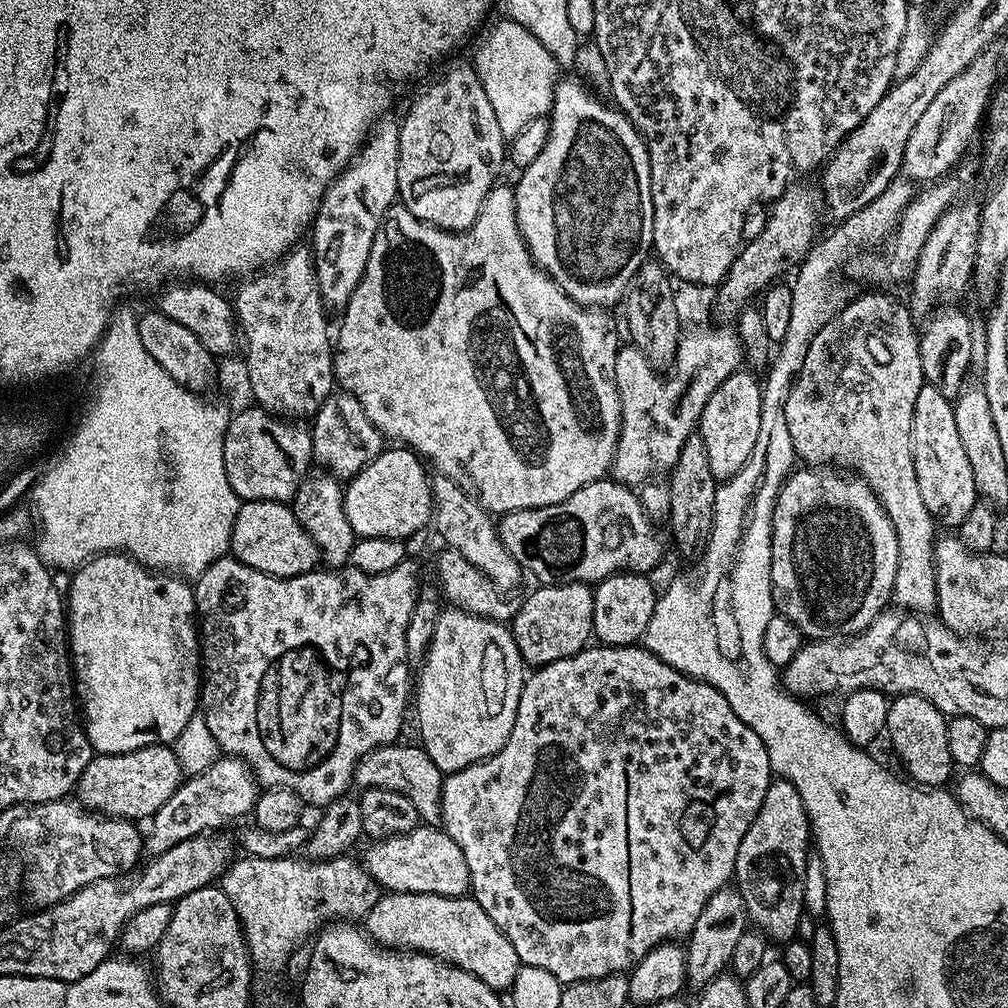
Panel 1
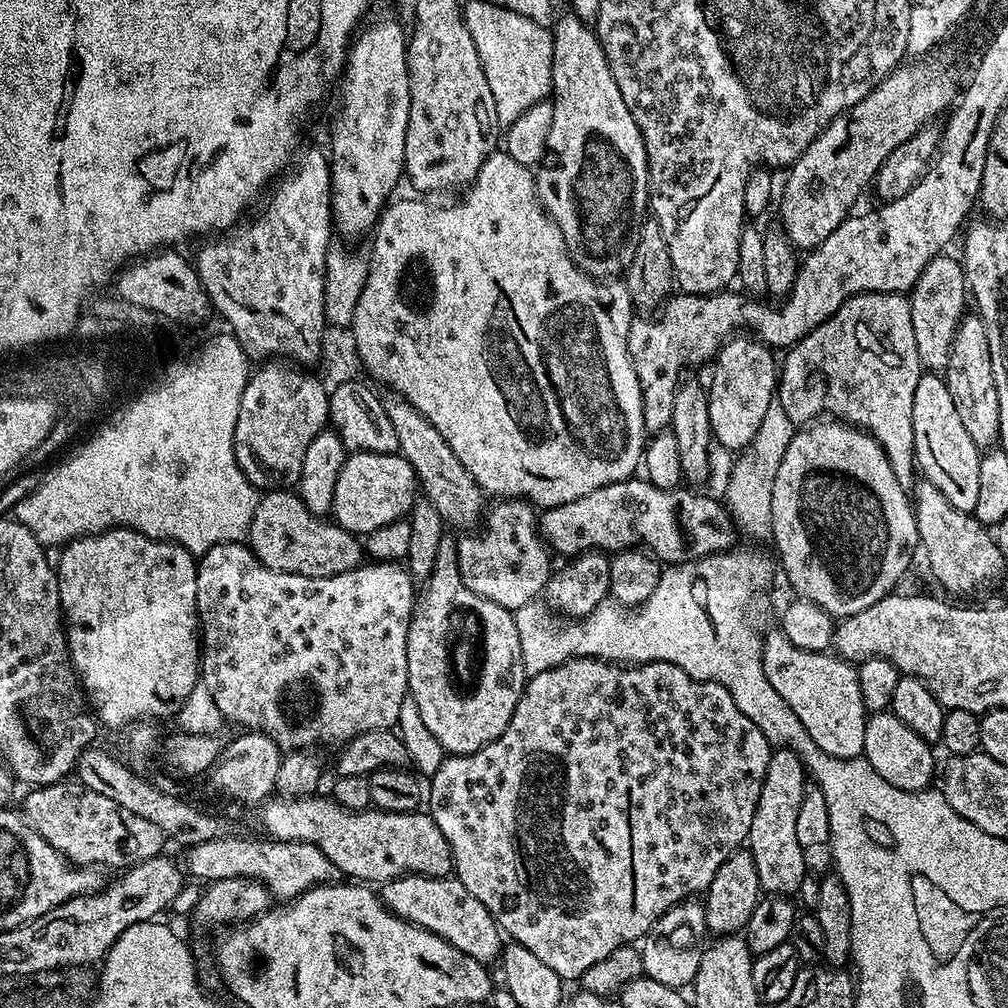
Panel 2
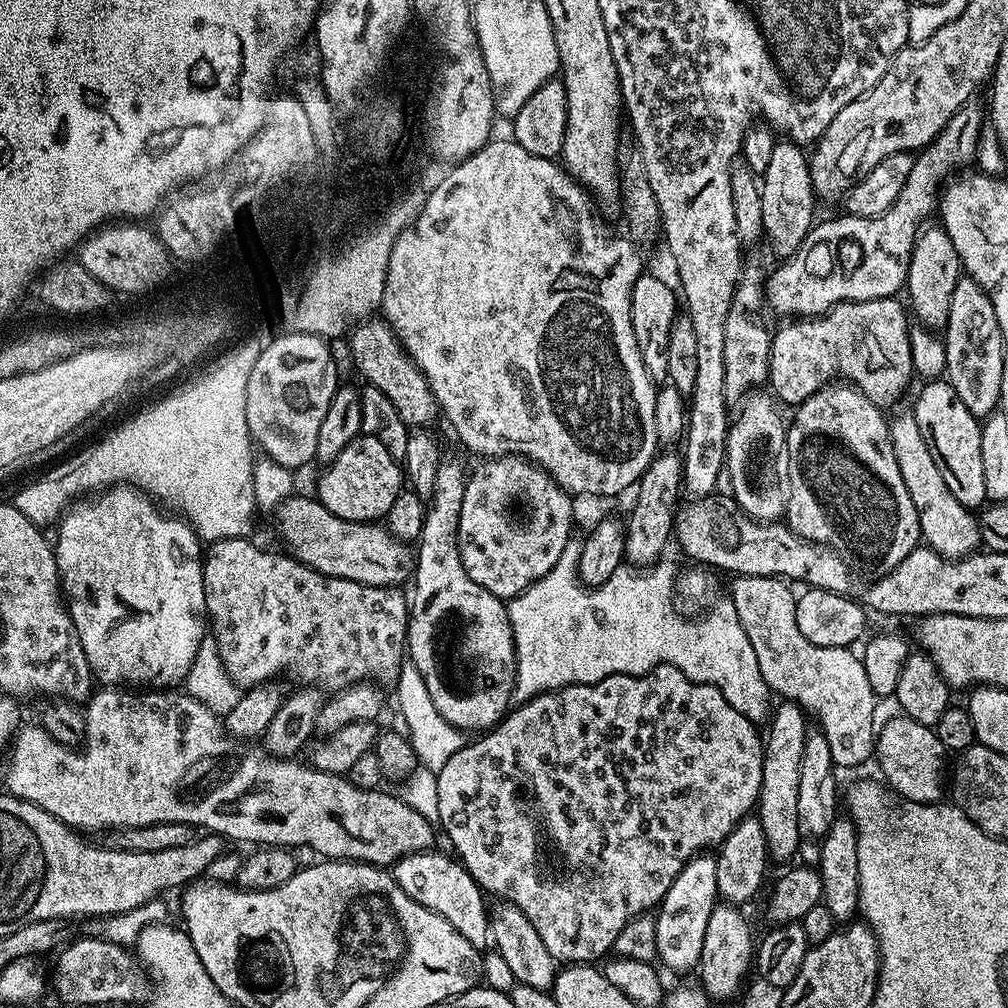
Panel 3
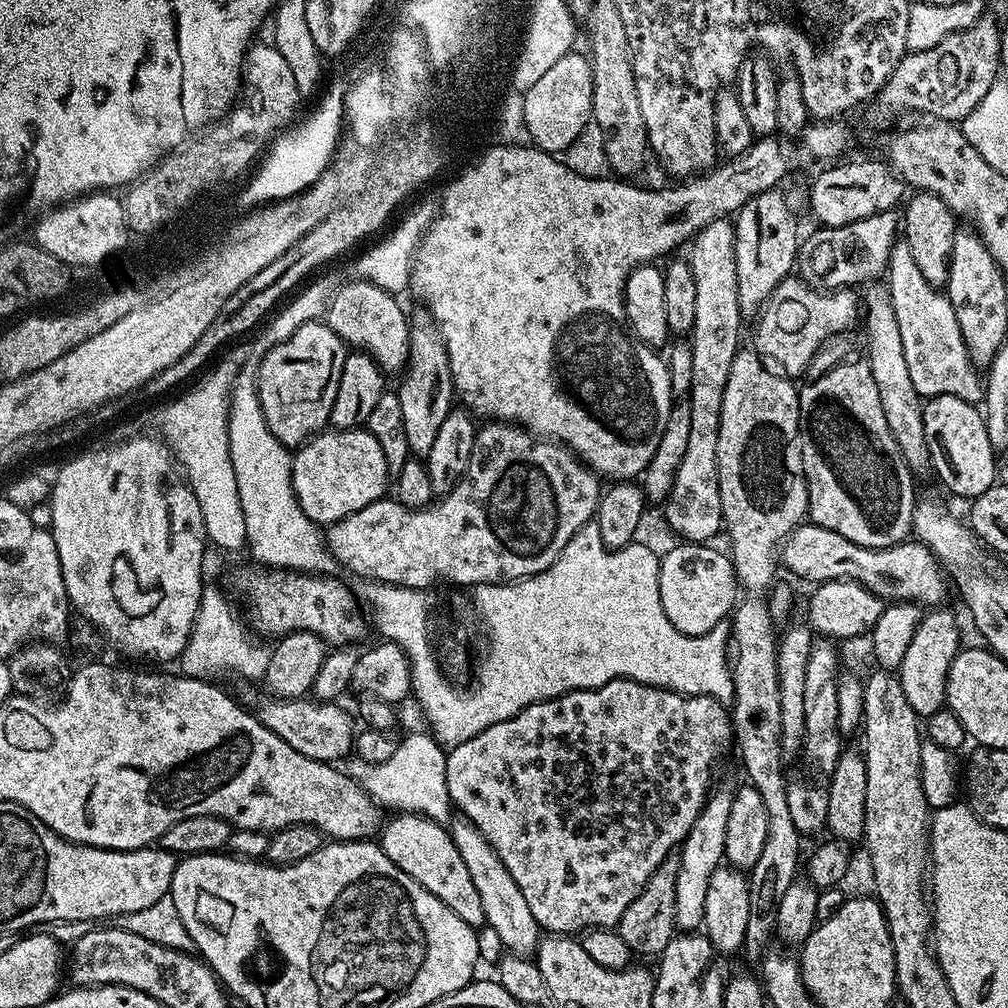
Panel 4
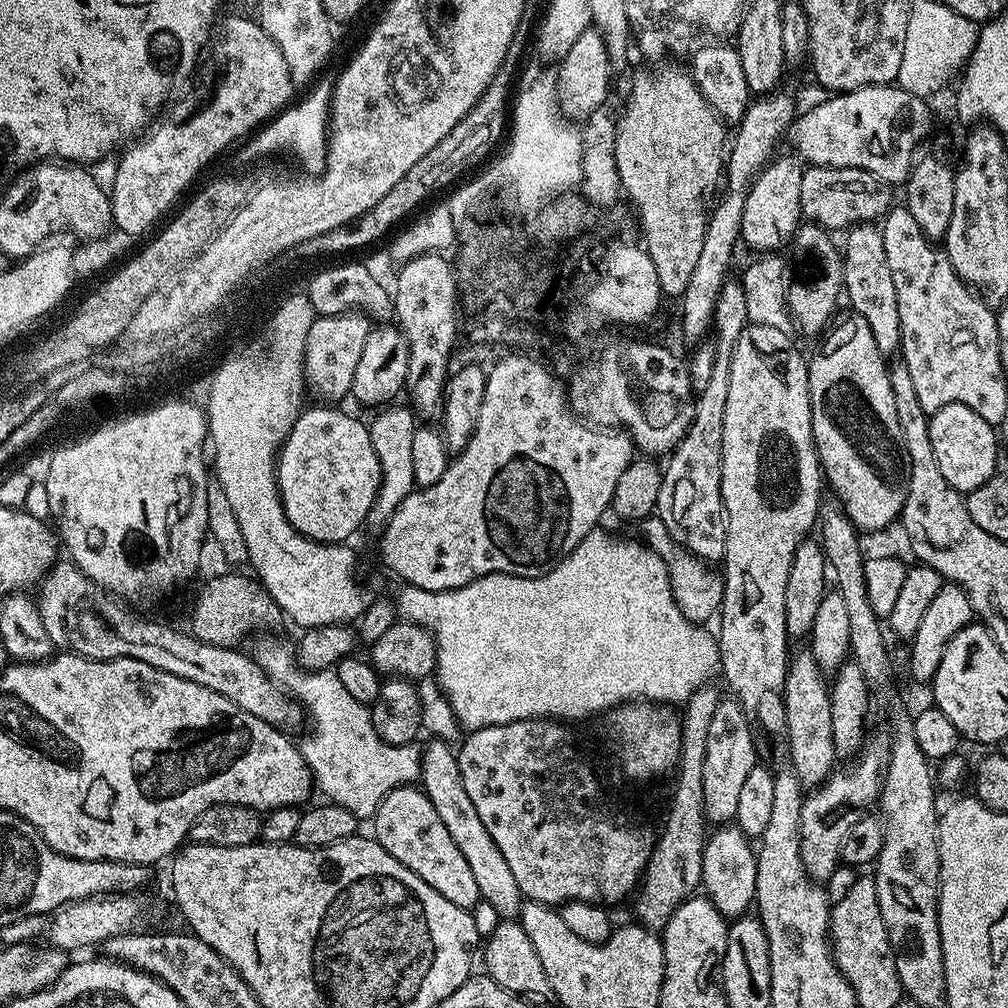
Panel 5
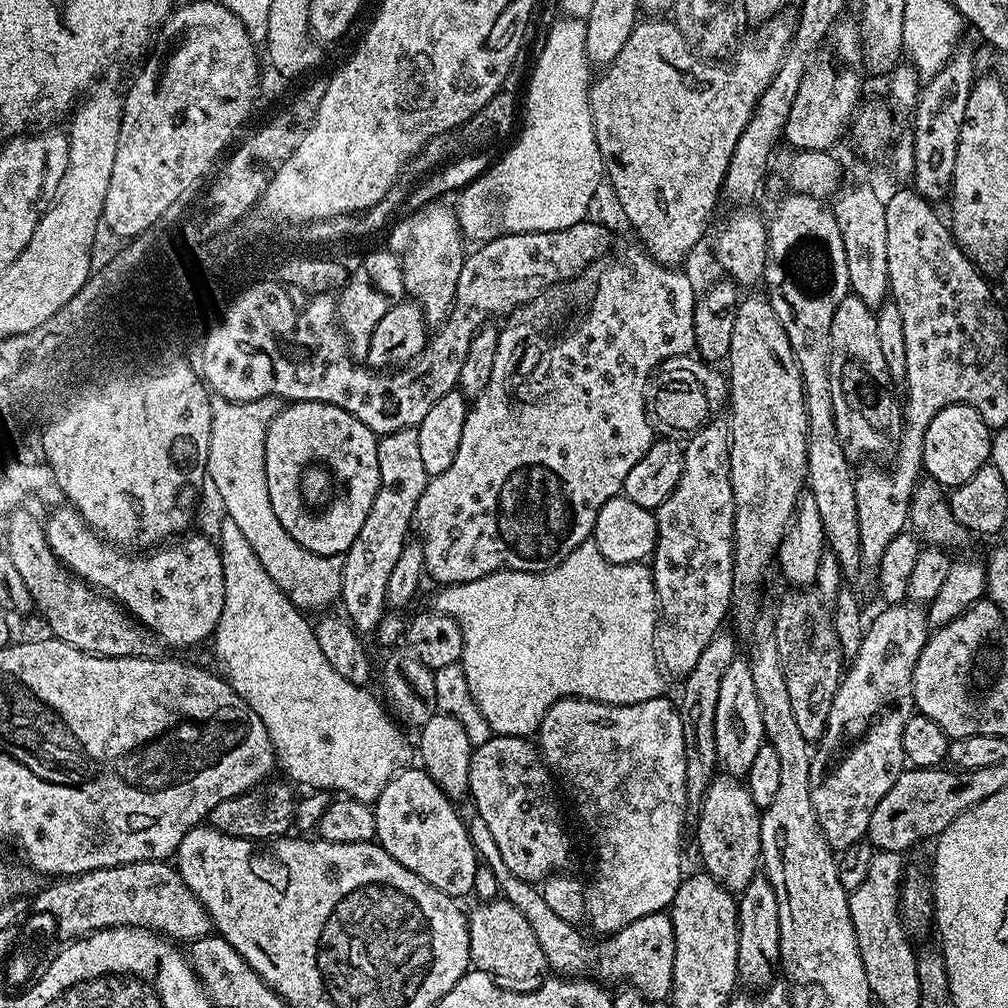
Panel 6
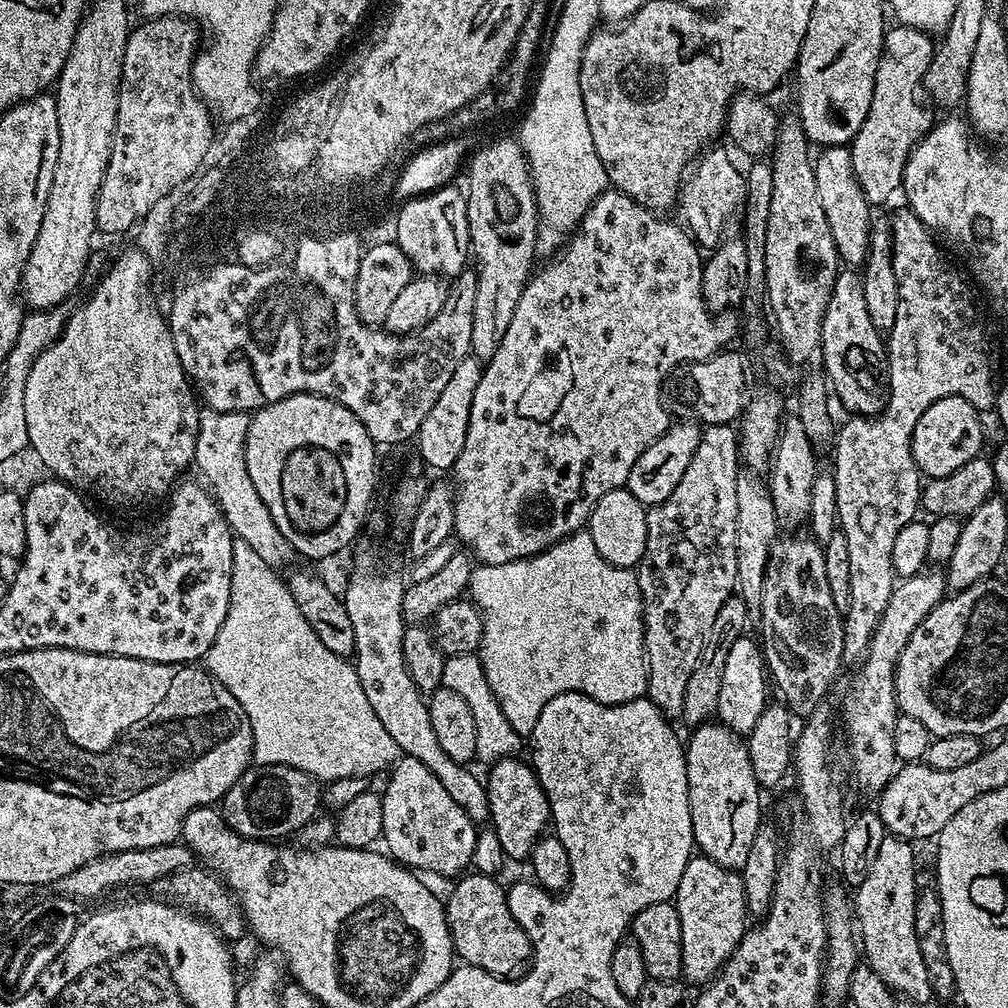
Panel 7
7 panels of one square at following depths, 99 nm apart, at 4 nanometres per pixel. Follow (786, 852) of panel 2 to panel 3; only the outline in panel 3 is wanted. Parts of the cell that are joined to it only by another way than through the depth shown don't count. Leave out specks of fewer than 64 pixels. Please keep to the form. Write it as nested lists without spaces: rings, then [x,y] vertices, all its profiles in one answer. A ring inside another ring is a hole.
[[[781,699],[780,705],[773,707],[767,721],[768,736],[763,737],[764,761],[762,762],[762,782],[758,815],[762,830],[766,830],[766,842],[773,861],[788,860],[797,855],[802,839],[798,826],[798,778],[802,767],[802,749],[810,731],[809,717],[792,700]]]

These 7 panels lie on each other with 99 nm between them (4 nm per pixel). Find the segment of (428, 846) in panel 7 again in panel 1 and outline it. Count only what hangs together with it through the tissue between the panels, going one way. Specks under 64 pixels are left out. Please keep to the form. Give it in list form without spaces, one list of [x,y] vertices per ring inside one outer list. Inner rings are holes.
[[[388,892],[381,895],[376,905],[366,913],[363,927],[377,944],[393,950],[423,952],[437,956],[447,964],[458,966],[497,990],[511,989],[521,968],[514,946],[498,930],[496,923],[478,906],[471,895],[439,896],[413,892]]]

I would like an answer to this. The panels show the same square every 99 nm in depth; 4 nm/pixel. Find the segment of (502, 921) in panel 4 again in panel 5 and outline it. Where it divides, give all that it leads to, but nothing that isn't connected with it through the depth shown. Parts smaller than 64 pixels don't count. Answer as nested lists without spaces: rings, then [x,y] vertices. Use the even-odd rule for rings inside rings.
[[[435,738],[429,739],[428,742],[428,745],[423,745],[420,754],[419,783],[422,785],[422,790],[428,795],[430,802],[434,802],[434,810],[438,810],[438,818],[442,818],[446,830],[450,830],[450,838],[454,838],[454,846],[462,850],[462,858],[470,862],[470,870],[474,873],[474,882],[478,882],[481,897],[494,906],[494,910],[501,918],[515,917],[522,903],[518,882],[514,882],[514,874],[510,874],[510,866],[506,866],[506,858],[502,858],[502,850],[494,846],[494,838],[490,838],[486,826],[482,826],[482,818],[478,818],[478,810],[474,810],[474,802],[470,802],[470,794],[466,794],[466,786],[462,786],[462,770],[458,770],[453,745],[449,741]]]

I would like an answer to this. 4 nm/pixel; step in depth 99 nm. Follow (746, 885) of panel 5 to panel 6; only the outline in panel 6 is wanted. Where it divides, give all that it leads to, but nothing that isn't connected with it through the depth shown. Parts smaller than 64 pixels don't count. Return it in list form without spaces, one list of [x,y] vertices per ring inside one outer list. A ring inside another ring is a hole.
[[[720,774],[709,784],[696,820],[696,848],[700,851],[703,871],[728,889],[739,894],[758,875],[760,859],[761,809],[750,798],[747,787],[737,777]]]

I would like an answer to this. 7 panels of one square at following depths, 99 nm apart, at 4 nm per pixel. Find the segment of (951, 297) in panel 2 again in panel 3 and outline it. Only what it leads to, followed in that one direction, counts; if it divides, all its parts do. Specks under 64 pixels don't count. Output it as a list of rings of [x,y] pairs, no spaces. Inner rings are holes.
[[[925,227],[914,242],[914,250],[910,254],[908,282],[906,293],[912,299],[911,311],[921,325],[929,330],[943,329],[948,323],[950,314],[950,298],[954,295],[954,286],[958,286],[962,275],[962,265],[958,258],[958,250],[954,242],[950,242],[950,234],[943,227]]]

